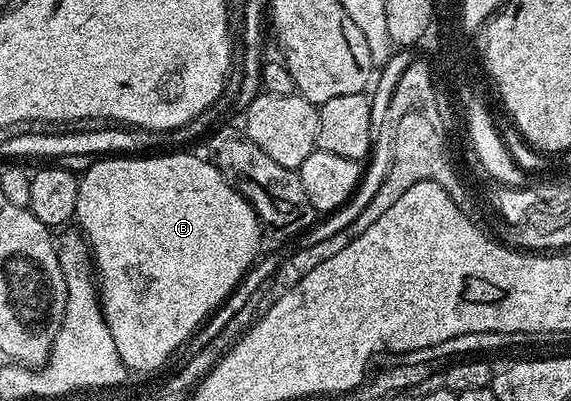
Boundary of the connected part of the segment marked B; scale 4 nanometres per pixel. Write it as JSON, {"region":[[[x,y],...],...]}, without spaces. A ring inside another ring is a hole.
{"region":[[[160,152],[156,155],[157,158],[144,158],[148,156],[104,156],[99,160],[93,161],[92,166],[85,170],[83,174],[79,175],[80,187],[78,188],[78,204],[76,205],[76,217],[75,221],[80,222],[79,229],[82,231],[85,238],[88,240],[88,248],[92,252],[92,261],[94,263],[94,277],[98,283],[98,293],[100,295],[100,309],[104,312],[104,319],[106,324],[110,328],[110,336],[114,340],[114,348],[118,348],[118,356],[124,361],[125,366],[129,371],[136,372],[136,370],[156,370],[159,366],[164,366],[168,362],[168,357],[183,344],[187,338],[191,339],[195,335],[196,331],[200,329],[205,318],[224,301],[225,296],[234,289],[240,283],[241,278],[248,273],[248,267],[253,262],[257,261],[258,253],[256,249],[260,246],[260,230],[262,231],[262,223],[257,218],[254,208],[249,202],[243,198],[242,195],[234,187],[232,187],[227,180],[220,174],[220,171],[215,166],[211,166],[208,162],[205,162],[203,157],[197,156],[196,158],[192,154],[166,154],[170,152]]]}

